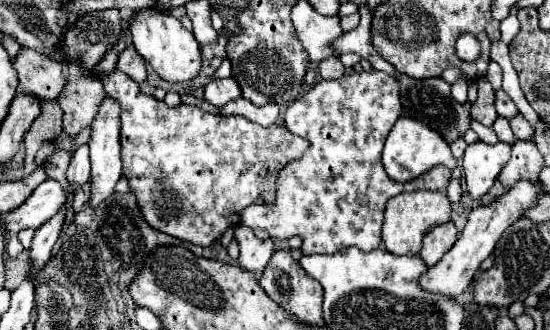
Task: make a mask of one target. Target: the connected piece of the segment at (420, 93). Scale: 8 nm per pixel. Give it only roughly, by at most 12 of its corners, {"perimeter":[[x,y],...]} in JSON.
{"perimeter":[[399,75],[403,115],[453,143],[469,129],[469,103],[443,79]]}

